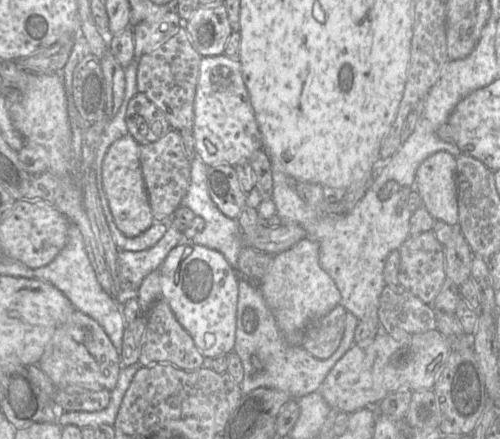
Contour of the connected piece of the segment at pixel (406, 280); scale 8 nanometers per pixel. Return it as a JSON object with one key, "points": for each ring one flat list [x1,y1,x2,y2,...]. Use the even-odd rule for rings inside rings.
{"points":[[428,231,415,237,409,236,397,250,400,257,397,272,398,285,424,303,431,304,446,280,443,245,432,231]]}

